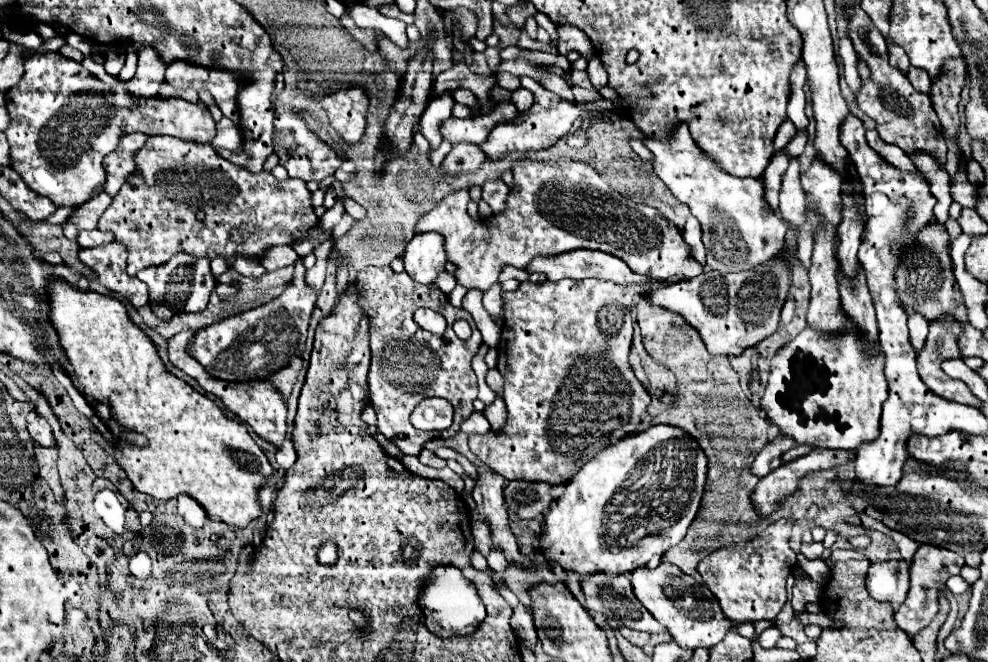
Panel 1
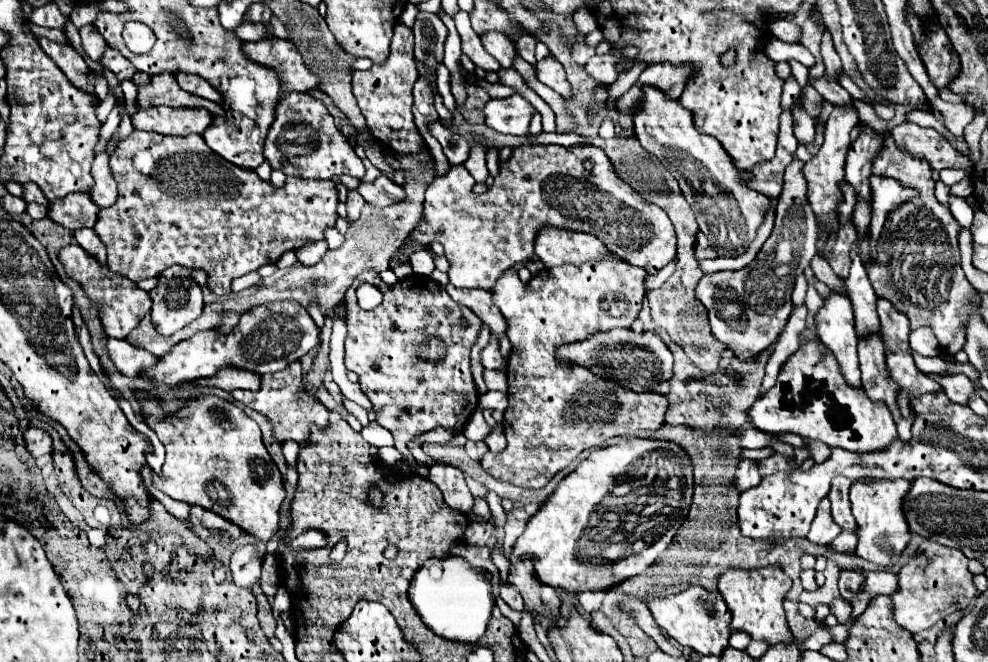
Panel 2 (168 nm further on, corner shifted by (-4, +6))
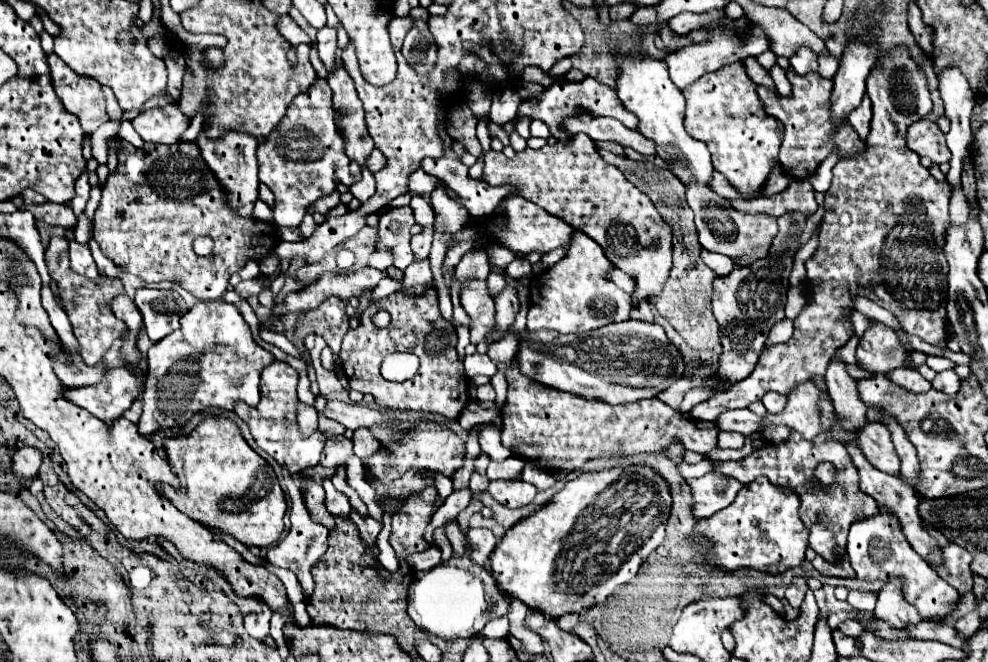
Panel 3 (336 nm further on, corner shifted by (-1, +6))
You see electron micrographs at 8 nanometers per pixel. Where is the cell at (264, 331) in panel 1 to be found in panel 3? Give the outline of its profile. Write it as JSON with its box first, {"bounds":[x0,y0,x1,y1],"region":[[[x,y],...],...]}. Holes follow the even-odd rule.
{"bounds":[66,368,146,422],"region":[[[108,368],[98,384],[84,388],[66,388],[66,400],[86,408],[102,422],[114,422],[120,418],[136,398],[142,396],[146,376],[136,376],[132,370]]]}

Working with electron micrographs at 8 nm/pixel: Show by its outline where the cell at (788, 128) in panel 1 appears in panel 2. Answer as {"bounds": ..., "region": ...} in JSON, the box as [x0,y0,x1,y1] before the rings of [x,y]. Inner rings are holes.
{"bounds":[781,76,799,110],"region":[[[791,76],[791,78],[785,80],[785,86],[783,86],[781,108],[783,108],[783,110],[791,110],[797,98],[799,98],[799,84],[797,84],[797,80]]]}

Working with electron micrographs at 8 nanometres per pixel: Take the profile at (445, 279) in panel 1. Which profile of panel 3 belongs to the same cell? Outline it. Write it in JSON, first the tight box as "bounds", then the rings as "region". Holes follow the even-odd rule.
{"bounds":[368,252,392,270],"region":[[[374,252],[368,266],[370,268],[376,268],[376,270],[386,270],[390,264],[392,264],[392,254],[390,252]]]}

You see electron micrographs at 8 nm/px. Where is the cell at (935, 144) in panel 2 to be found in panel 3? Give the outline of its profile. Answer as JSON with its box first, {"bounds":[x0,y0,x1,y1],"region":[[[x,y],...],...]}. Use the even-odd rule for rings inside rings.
{"bounds":[908,122,950,164],"region":[[[914,122],[908,130],[908,148],[918,156],[926,156],[936,164],[950,162],[946,138],[936,122]]]}

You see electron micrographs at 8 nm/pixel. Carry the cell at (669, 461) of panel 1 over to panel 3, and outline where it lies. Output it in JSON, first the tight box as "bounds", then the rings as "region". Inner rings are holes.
{"bounds":[490,466,670,618],"region":[[[626,466],[626,468],[612,468],[612,470],[602,470],[602,472],[580,474],[578,478],[566,482],[566,486],[546,506],[542,506],[538,512],[530,514],[528,518],[520,520],[516,526],[512,526],[504,534],[504,538],[498,542],[498,546],[490,554],[490,572],[494,574],[494,580],[498,582],[498,590],[502,590],[502,594],[518,598],[530,610],[542,610],[542,614],[546,614],[550,618],[560,618],[560,616],[570,614],[570,612],[578,614],[584,608],[592,608],[596,604],[604,604],[606,598],[618,586],[628,584],[636,576],[638,568],[648,558],[648,554],[662,544],[662,540],[664,540],[664,528],[662,526],[668,522],[668,516],[670,516],[670,492],[668,492],[668,484],[662,482],[660,476],[654,476],[654,472],[648,466]]]}

